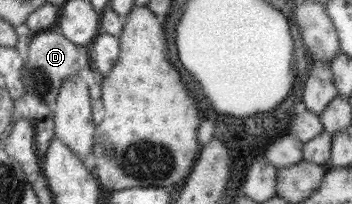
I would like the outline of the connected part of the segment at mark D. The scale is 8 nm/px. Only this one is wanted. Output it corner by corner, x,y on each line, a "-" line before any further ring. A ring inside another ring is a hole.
57,29
31,34
28,60
24,61
21,70
25,92
36,94
43,104
48,104
49,108
52,109
55,106
62,81
72,75
87,74
91,68
91,63
88,62
89,58
89,46
70,42

